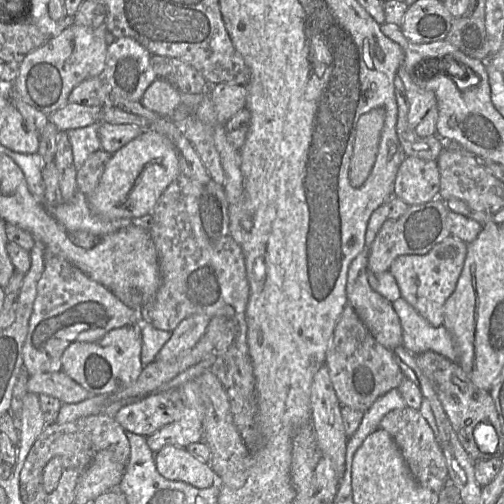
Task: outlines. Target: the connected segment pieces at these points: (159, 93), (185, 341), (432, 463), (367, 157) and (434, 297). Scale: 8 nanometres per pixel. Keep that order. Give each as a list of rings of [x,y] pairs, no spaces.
[[[157,78],[141,99],[143,106],[162,116],[170,116],[182,103],[182,93],[169,81]]]
[[[194,314],[183,319],[171,331],[171,337],[156,355],[156,360],[165,361],[175,358],[193,348],[202,338],[210,318],[202,314]]]
[[[409,407],[394,409],[388,412],[381,420],[379,428],[387,431],[398,446],[411,475],[422,486],[439,493],[448,479],[448,470],[439,440],[435,437],[431,427],[418,410]]]
[[[376,108],[362,115],[357,123],[349,169],[350,183],[354,187],[362,186],[371,171],[385,117],[385,110]]]
[[[450,236],[423,255],[402,255],[391,264],[389,272],[395,278],[404,298],[432,326],[444,323],[444,305],[455,290],[467,255],[467,244]]]

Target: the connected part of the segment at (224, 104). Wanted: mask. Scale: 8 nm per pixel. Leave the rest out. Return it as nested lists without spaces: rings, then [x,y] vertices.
[[[219,83],[210,89],[210,95],[218,119],[224,125],[239,110],[246,106],[246,85],[233,83]]]

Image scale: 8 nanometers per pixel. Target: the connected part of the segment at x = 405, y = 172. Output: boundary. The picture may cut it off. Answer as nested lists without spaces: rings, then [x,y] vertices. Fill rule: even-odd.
[[[413,156],[405,157],[396,175],[394,195],[411,206],[438,198],[439,191],[437,163]]]

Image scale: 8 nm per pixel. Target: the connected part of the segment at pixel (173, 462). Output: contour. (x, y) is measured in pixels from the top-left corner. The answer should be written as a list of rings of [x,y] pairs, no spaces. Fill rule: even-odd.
[[[167,445],[155,453],[158,472],[166,479],[208,488],[216,483],[217,476],[208,462],[193,456],[185,448]]]

